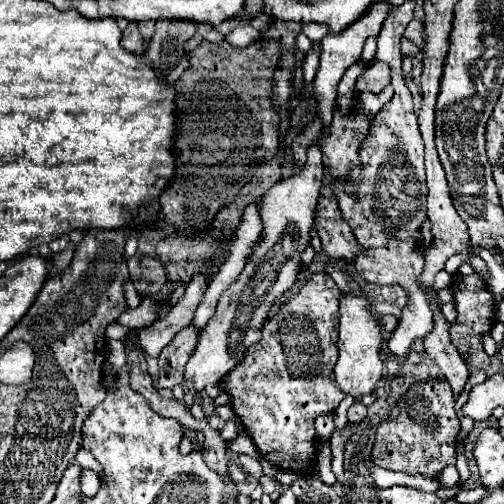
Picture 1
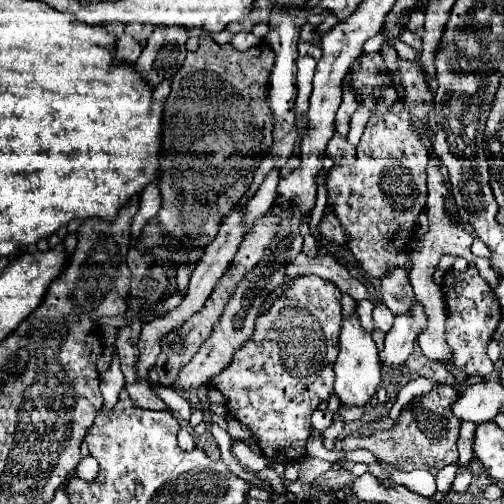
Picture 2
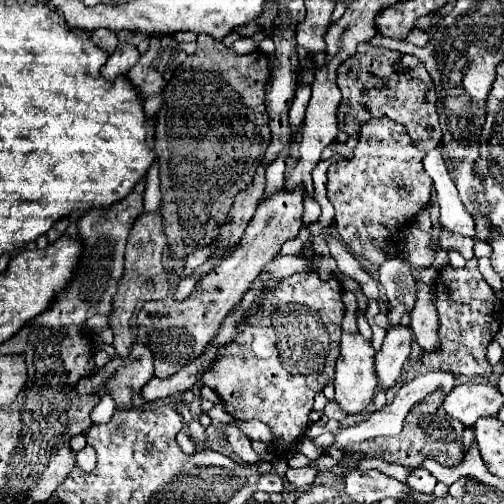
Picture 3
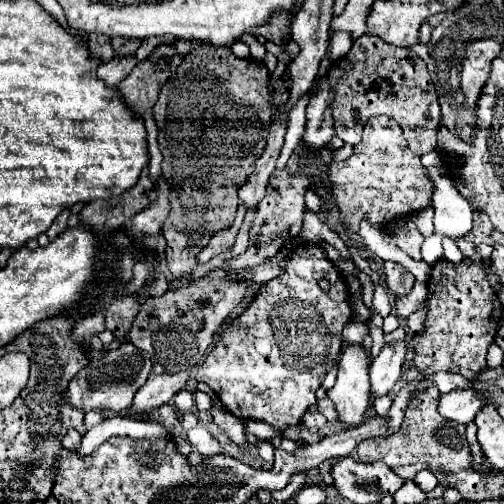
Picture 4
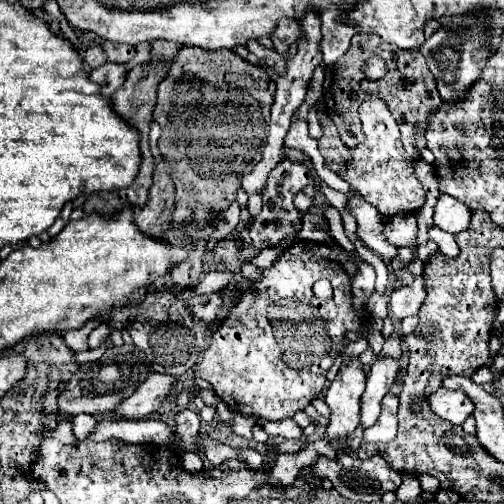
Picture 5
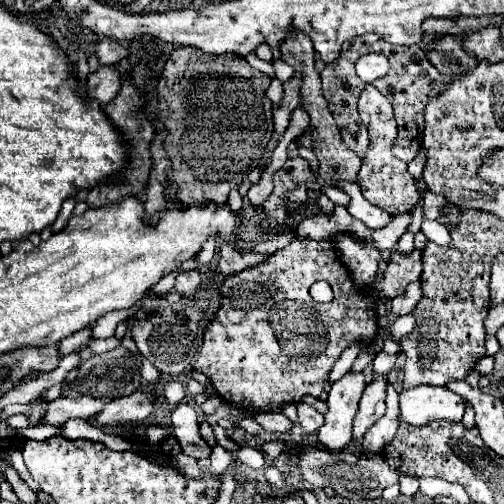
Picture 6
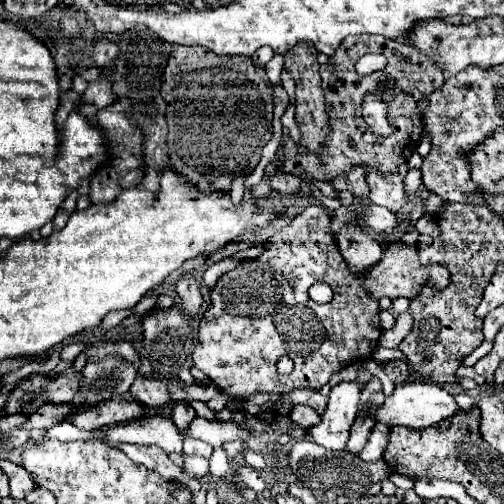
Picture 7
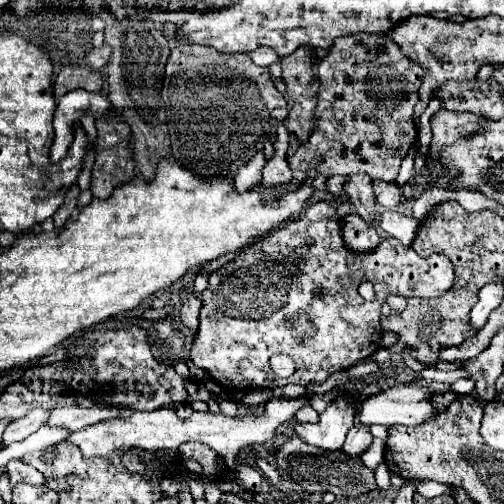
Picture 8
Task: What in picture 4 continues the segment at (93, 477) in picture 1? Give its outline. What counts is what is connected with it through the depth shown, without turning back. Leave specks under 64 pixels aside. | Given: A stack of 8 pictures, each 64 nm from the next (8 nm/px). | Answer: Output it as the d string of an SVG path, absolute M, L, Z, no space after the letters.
M108 416L96 426L92 426L84 438L80 452L88 454L100 446L110 436L128 436L128 438L158 438L168 436L168 430L160 422L150 422L144 418L130 418L130 416Z

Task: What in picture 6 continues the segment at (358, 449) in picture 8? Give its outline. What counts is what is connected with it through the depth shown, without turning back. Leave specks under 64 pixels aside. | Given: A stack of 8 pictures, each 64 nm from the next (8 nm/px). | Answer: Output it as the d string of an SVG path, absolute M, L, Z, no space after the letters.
M374 376L374 380L366 386L362 398L360 398L360 408L354 418L354 430L352 438L356 442L362 442L364 434L370 430L370 426L384 416L386 412L386 376Z

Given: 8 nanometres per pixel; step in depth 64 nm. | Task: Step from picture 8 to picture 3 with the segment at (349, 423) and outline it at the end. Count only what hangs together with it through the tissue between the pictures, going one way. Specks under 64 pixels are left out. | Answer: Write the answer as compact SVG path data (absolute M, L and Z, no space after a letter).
M342 334L340 340L340 356L336 362L336 378L334 378L334 402L348 414L358 416L362 414L368 404L374 398L376 392L376 376L374 376L374 348L368 340L364 340L360 334Z

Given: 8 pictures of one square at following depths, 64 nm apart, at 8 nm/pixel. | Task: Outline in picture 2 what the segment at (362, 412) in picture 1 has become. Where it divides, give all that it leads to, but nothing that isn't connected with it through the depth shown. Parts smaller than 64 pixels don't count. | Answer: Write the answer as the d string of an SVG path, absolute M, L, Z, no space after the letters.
M338 406L338 410L334 410L334 416L340 416L344 422L358 420L362 416L362 408L344 408L344 406Z

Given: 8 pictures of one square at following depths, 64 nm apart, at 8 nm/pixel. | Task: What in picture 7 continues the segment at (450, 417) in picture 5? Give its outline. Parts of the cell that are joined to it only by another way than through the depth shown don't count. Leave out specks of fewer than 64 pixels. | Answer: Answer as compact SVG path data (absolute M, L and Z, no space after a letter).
M406 382L394 388L394 392L390 396L384 398L382 406L372 406L370 408L370 416L374 418L374 422L382 422L386 426L408 426L408 428L426 428L430 424L436 424L438 420L444 420L446 416L452 416L458 410L458 404L454 402L454 398L442 390L440 386L432 384L432 382Z

